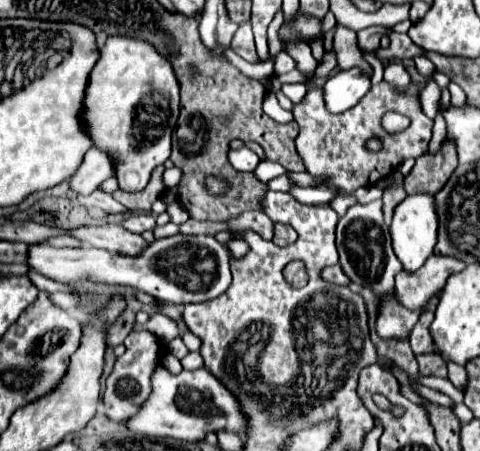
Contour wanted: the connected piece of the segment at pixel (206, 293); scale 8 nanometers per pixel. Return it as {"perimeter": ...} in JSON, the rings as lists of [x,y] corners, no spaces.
{"perimeter":[[[183,235],[157,239],[149,243],[139,255],[111,253],[107,249],[81,247],[81,249],[55,249],[47,243],[29,247],[29,265],[59,283],[105,283],[105,285],[129,285],[159,301],[173,305],[189,305],[215,299],[231,285],[229,251],[223,243],[211,235]]]}

